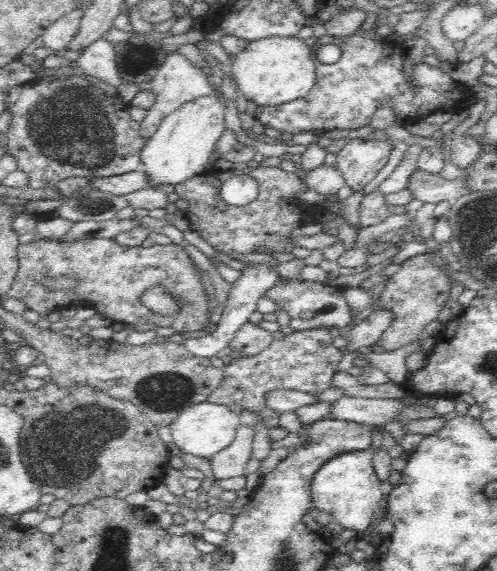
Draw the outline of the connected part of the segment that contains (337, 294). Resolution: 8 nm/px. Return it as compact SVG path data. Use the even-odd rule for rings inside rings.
M302 279L289 280L285 285L274 285L269 288L265 294L291 316L289 327L295 331L307 331L320 328L327 331L331 328L342 330L344 327L350 327L351 309L344 297L346 287L330 287L319 282L304 281ZM302 314L306 314L305 318Z

